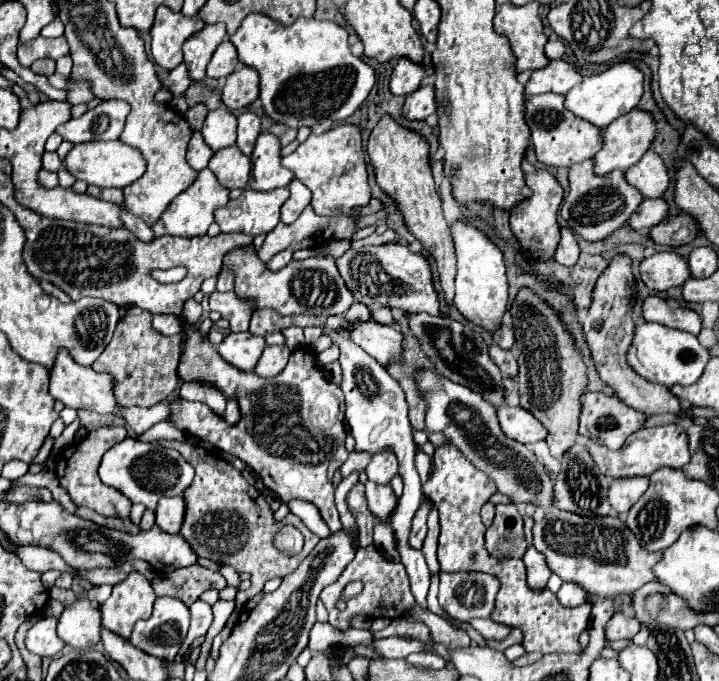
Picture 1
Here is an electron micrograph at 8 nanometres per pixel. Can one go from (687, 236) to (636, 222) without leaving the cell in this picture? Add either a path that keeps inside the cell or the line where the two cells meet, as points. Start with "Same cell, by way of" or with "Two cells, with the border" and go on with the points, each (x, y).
Two cells, with the border (647, 232), (649, 232), (649, 230), (652, 229), (652, 227), (655, 227), (658, 223), (660, 223), (660, 221), (663, 221), (668, 216)

